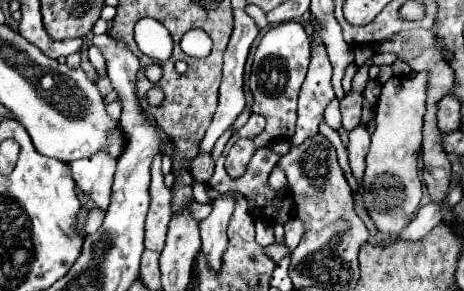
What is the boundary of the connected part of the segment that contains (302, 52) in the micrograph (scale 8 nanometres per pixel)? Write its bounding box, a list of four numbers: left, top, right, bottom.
[225,21,309,179]

